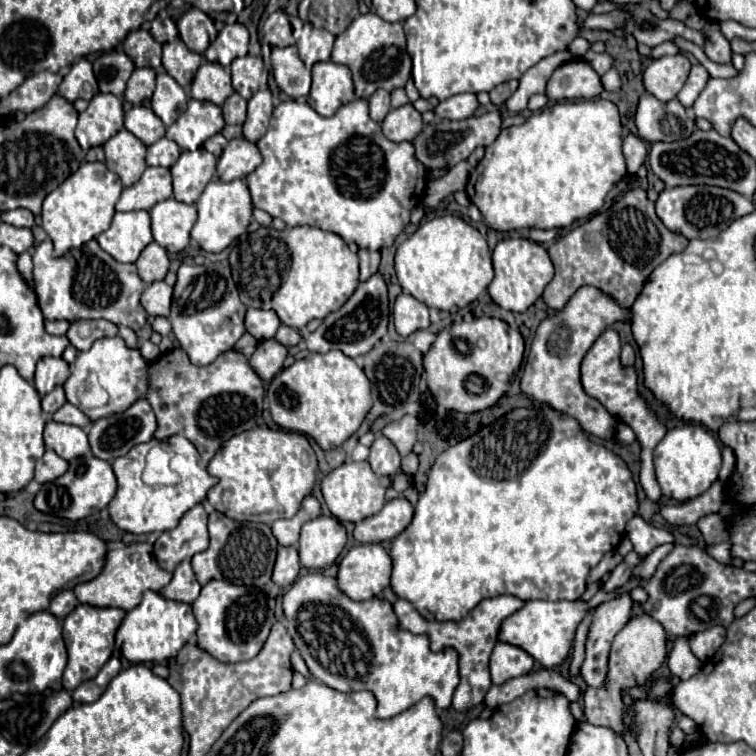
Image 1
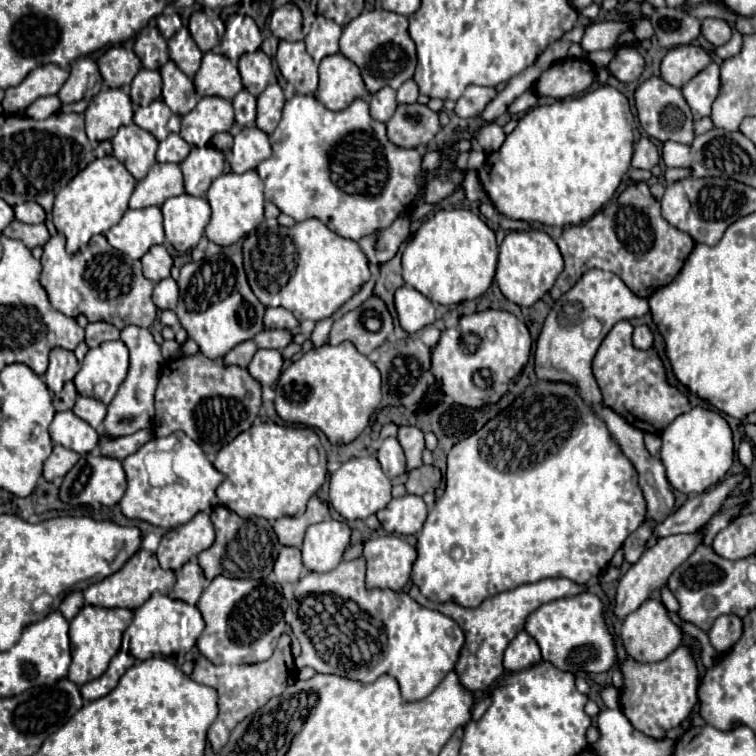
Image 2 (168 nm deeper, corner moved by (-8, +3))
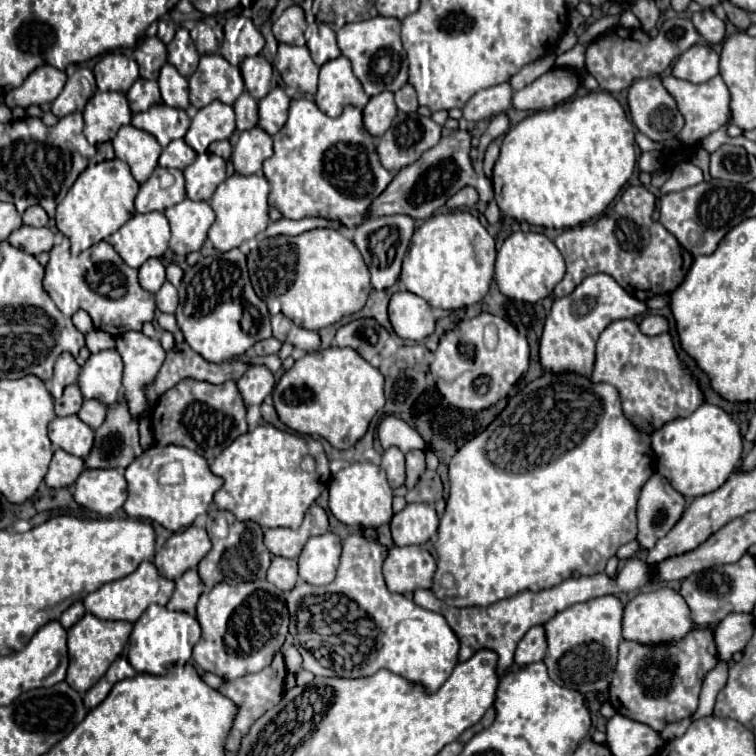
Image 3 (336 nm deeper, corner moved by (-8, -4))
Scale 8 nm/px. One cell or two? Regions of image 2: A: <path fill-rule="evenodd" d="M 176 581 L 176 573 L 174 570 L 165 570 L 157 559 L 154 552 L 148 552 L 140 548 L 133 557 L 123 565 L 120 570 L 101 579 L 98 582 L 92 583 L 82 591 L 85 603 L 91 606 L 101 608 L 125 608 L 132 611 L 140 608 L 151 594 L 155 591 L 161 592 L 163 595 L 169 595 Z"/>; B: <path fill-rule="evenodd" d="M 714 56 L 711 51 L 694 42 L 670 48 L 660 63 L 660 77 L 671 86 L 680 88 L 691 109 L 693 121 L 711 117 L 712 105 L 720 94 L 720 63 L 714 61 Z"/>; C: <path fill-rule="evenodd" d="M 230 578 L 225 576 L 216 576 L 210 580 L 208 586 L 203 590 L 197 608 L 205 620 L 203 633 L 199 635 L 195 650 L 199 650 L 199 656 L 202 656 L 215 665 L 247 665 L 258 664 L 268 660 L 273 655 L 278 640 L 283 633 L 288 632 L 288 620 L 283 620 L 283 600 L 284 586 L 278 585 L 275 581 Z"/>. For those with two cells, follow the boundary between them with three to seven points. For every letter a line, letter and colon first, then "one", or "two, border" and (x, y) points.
A: one
B: two, border (714, 61), (711, 61), (680, 88)
C: one

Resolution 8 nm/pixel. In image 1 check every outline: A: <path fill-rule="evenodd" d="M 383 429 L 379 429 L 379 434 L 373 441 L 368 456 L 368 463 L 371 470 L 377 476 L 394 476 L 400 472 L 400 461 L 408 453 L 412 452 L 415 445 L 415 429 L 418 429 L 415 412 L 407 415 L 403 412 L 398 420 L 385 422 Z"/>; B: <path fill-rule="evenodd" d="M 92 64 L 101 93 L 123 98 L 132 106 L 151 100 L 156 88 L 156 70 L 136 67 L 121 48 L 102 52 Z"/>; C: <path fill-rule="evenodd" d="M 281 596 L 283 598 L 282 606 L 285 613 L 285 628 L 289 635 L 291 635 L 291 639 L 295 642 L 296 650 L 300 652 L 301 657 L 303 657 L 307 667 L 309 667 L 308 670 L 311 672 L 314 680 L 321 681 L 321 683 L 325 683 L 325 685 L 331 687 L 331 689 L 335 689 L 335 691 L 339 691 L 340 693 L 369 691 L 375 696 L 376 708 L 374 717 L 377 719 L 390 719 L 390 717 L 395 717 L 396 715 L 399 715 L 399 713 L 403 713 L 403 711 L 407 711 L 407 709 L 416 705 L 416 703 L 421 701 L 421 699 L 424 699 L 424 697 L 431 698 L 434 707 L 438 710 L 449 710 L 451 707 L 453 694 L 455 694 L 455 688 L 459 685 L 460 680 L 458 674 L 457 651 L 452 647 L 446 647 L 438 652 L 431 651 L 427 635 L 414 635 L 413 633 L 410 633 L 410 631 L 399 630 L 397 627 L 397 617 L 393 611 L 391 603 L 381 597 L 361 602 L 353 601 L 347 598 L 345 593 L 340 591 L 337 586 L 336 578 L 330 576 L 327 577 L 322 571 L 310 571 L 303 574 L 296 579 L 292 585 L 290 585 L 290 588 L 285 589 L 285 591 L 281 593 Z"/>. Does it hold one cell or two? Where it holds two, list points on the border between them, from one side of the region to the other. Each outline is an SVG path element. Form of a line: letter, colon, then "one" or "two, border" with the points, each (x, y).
A: two, border (379, 433), (392, 444), (402, 456)
B: two, border (136, 67), (126, 80), (123, 97)
C: one

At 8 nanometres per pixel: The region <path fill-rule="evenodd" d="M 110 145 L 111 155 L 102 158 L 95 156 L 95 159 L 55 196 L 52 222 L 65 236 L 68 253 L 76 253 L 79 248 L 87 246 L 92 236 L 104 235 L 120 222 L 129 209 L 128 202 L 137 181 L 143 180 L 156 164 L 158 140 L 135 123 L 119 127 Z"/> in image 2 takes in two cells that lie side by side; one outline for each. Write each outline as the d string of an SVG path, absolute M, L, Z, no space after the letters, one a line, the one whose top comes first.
M135 123L119 127L110 145L112 156L120 160L137 181L143 180L156 164L158 140Z
M115 156L96 157L82 172L76 174L70 184L55 196L52 209L52 222L65 236L66 252L74 254L79 248L87 246L92 236L104 235L118 224L129 209L128 202L135 189L137 180L127 167Z

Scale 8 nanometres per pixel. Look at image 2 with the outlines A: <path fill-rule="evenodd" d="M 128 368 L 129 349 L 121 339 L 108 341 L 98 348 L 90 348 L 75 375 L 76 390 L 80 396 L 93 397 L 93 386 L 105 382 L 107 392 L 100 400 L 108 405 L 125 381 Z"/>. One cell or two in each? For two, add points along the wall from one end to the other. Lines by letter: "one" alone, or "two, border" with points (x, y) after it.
A: one

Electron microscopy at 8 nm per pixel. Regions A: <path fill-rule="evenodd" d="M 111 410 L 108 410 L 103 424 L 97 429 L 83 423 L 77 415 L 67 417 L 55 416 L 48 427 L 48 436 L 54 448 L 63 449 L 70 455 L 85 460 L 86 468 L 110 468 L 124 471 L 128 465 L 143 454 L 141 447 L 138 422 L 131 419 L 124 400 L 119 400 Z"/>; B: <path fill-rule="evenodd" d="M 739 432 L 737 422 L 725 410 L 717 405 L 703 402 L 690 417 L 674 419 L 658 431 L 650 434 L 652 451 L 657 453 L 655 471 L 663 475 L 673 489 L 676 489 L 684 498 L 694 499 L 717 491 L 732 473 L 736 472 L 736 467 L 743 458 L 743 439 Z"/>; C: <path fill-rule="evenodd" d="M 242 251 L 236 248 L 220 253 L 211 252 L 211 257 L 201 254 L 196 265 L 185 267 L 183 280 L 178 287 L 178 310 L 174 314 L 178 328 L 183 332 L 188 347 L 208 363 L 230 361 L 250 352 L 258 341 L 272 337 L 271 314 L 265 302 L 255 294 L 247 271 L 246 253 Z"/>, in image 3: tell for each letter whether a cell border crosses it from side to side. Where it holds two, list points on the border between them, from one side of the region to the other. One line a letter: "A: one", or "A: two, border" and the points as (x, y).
A: two, border (94, 430), (93, 444), (85, 460)
B: one
C: one

